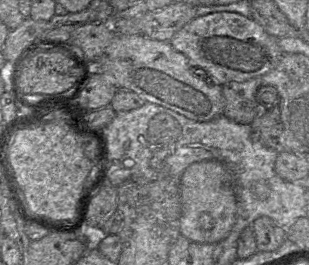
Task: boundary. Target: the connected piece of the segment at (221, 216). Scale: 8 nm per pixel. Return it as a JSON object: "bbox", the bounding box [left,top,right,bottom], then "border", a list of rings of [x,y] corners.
{"bbox":[179,161,236,244],"border":[[[218,161],[195,162],[179,178],[181,197],[180,234],[190,242],[212,244],[225,239],[236,222],[236,196],[232,176]]]}

